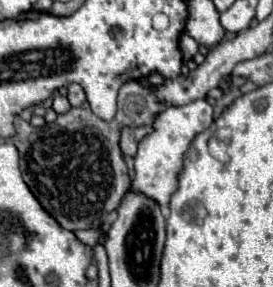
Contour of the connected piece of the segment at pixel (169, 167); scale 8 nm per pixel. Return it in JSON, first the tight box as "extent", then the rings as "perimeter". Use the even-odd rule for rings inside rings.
{"extent":[134,100,214,206],"perimeter":[[[194,100],[184,106],[170,106],[154,118],[150,136],[144,136],[138,144],[138,152],[134,156],[134,190],[144,192],[146,196],[154,198],[160,206],[170,202],[172,192],[176,190],[178,182],[176,176],[182,168],[182,156],[188,150],[192,138],[198,132],[204,132],[214,122],[214,110],[206,100]]]}

